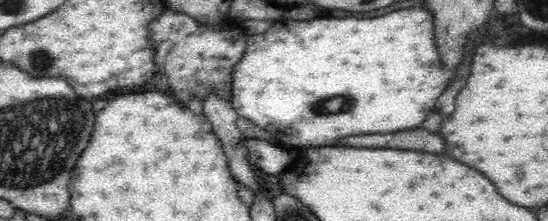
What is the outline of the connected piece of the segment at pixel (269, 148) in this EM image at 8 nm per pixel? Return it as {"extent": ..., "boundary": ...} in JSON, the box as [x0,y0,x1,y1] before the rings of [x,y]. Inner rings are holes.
{"extent":[245,138,300,175],"boundary":[[[246,138],[245,145],[250,154],[251,163],[259,165],[269,175],[285,172],[300,157],[298,150],[283,149],[260,138]]]}

